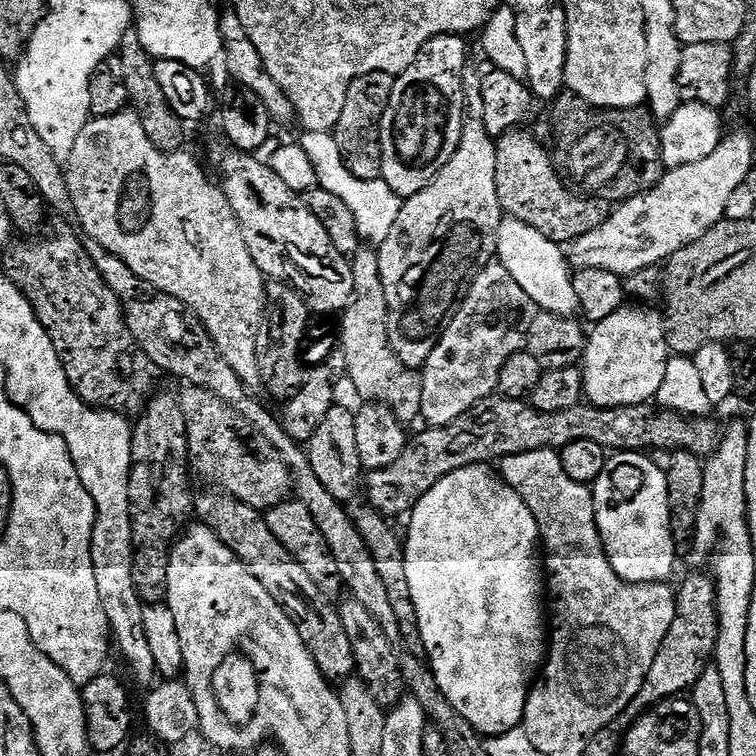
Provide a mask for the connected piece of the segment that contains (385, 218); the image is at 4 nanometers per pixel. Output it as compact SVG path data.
M304 132L301 137L298 143L302 150L306 150L306 158L314 162L317 185L330 191L335 197L342 198L342 202L346 202L351 214L354 214L359 239L372 246L386 242L386 238L390 238L390 229L393 228L394 222L398 222L401 197L396 196L394 190L390 190L390 186L383 178L378 180L354 178L354 174L346 170L342 154L338 154L338 142L332 132Z

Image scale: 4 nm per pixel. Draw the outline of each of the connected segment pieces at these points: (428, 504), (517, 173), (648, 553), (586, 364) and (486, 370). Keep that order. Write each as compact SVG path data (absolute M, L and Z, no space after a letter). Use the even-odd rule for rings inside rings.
M475 464L469 468L454 470L454 474L442 478L442 482L438 482L419 500L410 513L410 519L412 521L408 524L408 540L406 536L403 541L406 579L410 581L410 598L414 598L414 610L418 614L420 637L424 643L423 655L430 661L434 678L438 686L442 686L442 694L446 694L450 706L454 706L454 710L458 710L458 714L466 718L466 722L470 722L470 726L481 737L501 736L512 728L521 727L528 693L546 659L546 612L542 607L542 560L538 555L541 538L538 522L534 522L534 514L530 514L530 506L526 506L518 493L491 467Z
M513 130L496 140L496 185L501 209L511 219L534 226L538 234L546 234L546 238L561 246L582 238L582 234L590 234L590 230L598 230L598 226L606 222L610 204L575 196L556 177L556 168L548 157L551 156L549 149L541 145L531 131L524 131Z
M616 452L604 462L602 474L591 485L596 525L604 553L618 578L627 584L662 584L671 581L678 546L672 537L667 474L644 452Z
M625 306L609 318L593 325L585 341L584 359L580 369L583 374L584 395L587 403L599 408L649 403L660 390L670 359L667 329L663 315L648 306Z
M499 262L487 264L474 278L466 295L440 333L430 358L420 372L422 410L420 420L429 428L450 426L466 410L493 395L498 374L510 354L525 351L528 327L536 317L535 302L514 282L510 270Z

